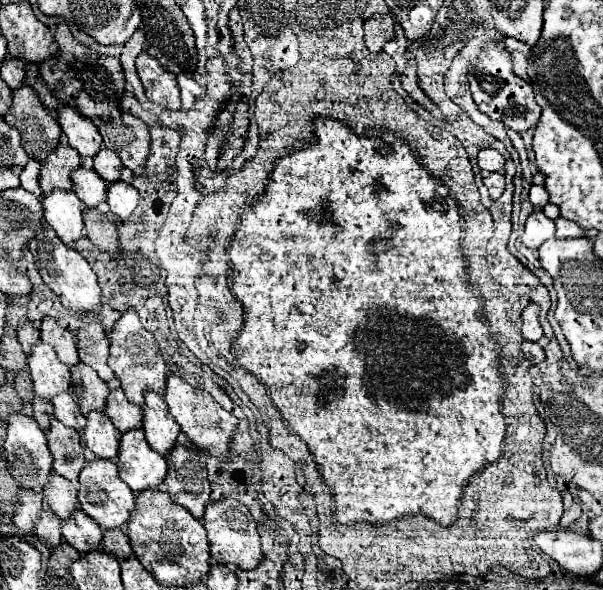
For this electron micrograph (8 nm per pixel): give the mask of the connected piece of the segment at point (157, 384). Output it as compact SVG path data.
M130 307L122 313L122 317L114 323L110 333L110 357L108 365L112 367L114 375L120 379L122 389L128 397L128 401L136 405L144 405L144 391L164 393L164 379L168 377L166 361L160 353L160 347L150 331L146 331L138 319L138 313Z

